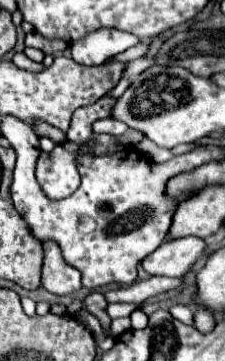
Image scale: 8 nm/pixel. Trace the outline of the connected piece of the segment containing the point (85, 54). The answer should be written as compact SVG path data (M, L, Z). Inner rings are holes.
M98 29L88 33L84 39L70 45L72 59L80 65L94 67L102 65L104 61L116 57L118 53L134 47L138 43L138 37L118 31L118 29Z

